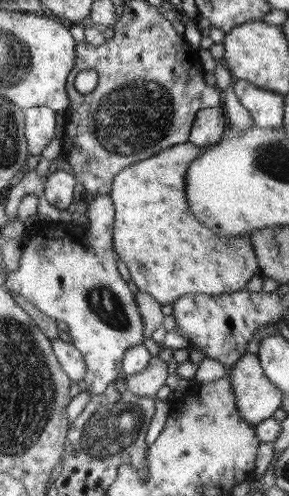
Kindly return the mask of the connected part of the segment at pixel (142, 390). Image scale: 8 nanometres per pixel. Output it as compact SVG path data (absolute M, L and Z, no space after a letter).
M159 355L151 357L147 362L147 368L139 374L123 376L129 390L138 396L156 398L159 388L167 384L169 378L169 365Z

